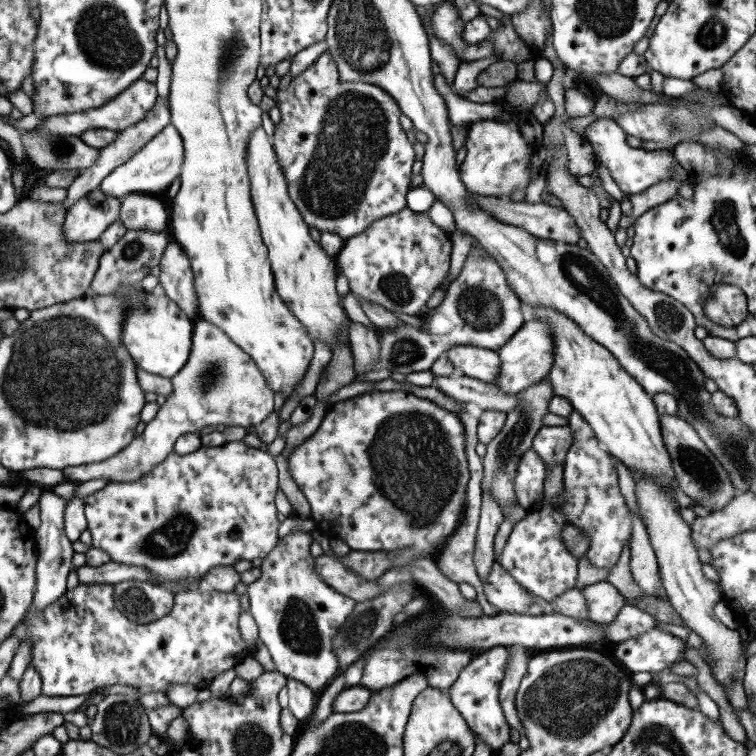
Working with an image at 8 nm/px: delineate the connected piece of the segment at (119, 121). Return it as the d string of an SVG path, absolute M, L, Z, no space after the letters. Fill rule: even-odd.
M139 78L133 83L129 84L125 90L117 94L113 99L103 103L98 108L91 108L83 110L82 112L75 112L73 114L59 114L45 118L41 126L37 126L35 131L41 131L43 135L71 135L78 137L83 131L87 129L105 129L120 131L131 127L135 123L139 123L147 113L151 111L156 100L156 88L154 83L147 82L143 78Z

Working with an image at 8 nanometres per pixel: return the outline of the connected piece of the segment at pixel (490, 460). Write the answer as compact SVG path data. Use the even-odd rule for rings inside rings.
M545 376L538 384L533 384L517 394L517 407L506 412L505 422L499 433L493 437L485 446L486 452L481 457L483 478L481 480L481 490L487 491L501 507L503 519L509 513L509 507L517 503L515 492L513 492L513 475L519 463L519 456L529 450L535 433L543 424L543 416L547 414L547 402L553 398L554 393Z

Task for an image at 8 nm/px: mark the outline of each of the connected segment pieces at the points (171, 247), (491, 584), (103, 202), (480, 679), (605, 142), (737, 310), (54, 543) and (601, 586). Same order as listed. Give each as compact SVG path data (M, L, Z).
M172 240L167 242L158 266L158 283L161 284L167 297L175 302L175 305L192 322L197 320L197 298L193 290L193 274L181 246Z
M496 560L491 565L485 581L482 582L482 587L485 601L500 613L523 615L533 603L529 594Z
M97 189L75 200L63 219L63 238L67 242L85 242L99 235L118 218L120 199L105 196Z
M491 646L491 648L481 650L477 657L463 666L451 686L444 690L470 730L479 736L483 744L489 746L491 753L497 752L503 744L510 741L510 726L503 716L497 692L505 666L507 666L507 649L502 646Z
M601 118L589 123L584 130L583 139L591 146L597 166L603 165L609 170L609 176L615 181L621 192L628 195L639 194L663 179L671 179L672 162L675 159L671 149L655 149L648 151L641 147L633 148L625 143L625 132L612 118Z
M727 283L711 286L702 310L703 315L713 325L722 328L738 326L749 316L744 292L739 287Z
M93 479L90 481L76 483L75 492L73 492L73 496L71 498L59 498L59 496L55 496L52 493L51 489L45 489L39 495L38 501L36 502L39 506L39 514L40 514L40 524L37 530L34 531L36 535L36 565L35 565L35 591L32 595L31 605L26 610L26 612L41 612L43 608L49 606L51 602L55 602L58 600L65 592L65 578L67 578L67 574L69 574L69 570L71 570L71 555L74 553L73 549L71 549L71 541L67 540L65 534L63 534L63 509L65 509L65 503L67 501L73 499L73 497L83 497L103 488L107 484L107 479Z
M601 581L585 586L581 591L587 604L587 621L607 624L624 605L622 595L609 582Z

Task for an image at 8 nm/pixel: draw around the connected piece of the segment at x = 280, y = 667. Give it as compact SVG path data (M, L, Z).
M296 528L290 530L290 532L284 537L278 538L275 546L273 546L273 550L271 550L265 558L262 558L257 562L257 564L259 564L261 574L257 579L247 585L246 594L249 606L248 611L251 613L251 616L258 628L258 641L263 643L265 648L267 648L269 656L271 656L271 660L273 660L275 670L286 678L297 680L297 682L303 682L307 688L316 692L319 689L324 690L329 686L330 682L337 677L339 665L337 665L337 655L335 655L335 653L333 653L333 649L331 649L331 636L335 636L335 634L339 632L339 626L341 626L341 624L343 624L343 620L346 620L347 616L351 614L351 610L353 610L356 602L351 598L338 594L335 590L332 590L330 586L327 586L319 576L317 576L317 572L315 572L315 568L313 568L313 556L309 554L309 545L313 542L312 537L313 533L303 532L302 530L299 530L299 528Z

